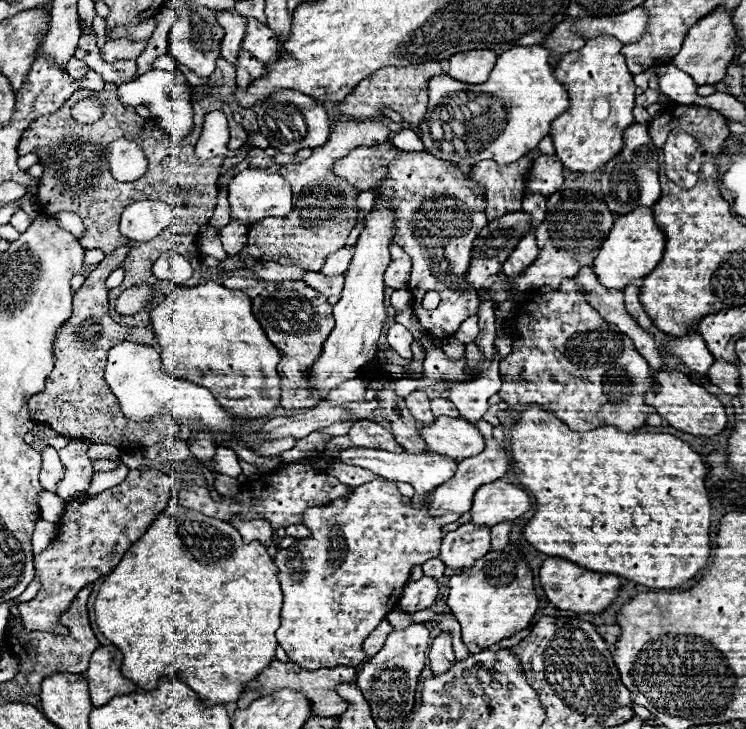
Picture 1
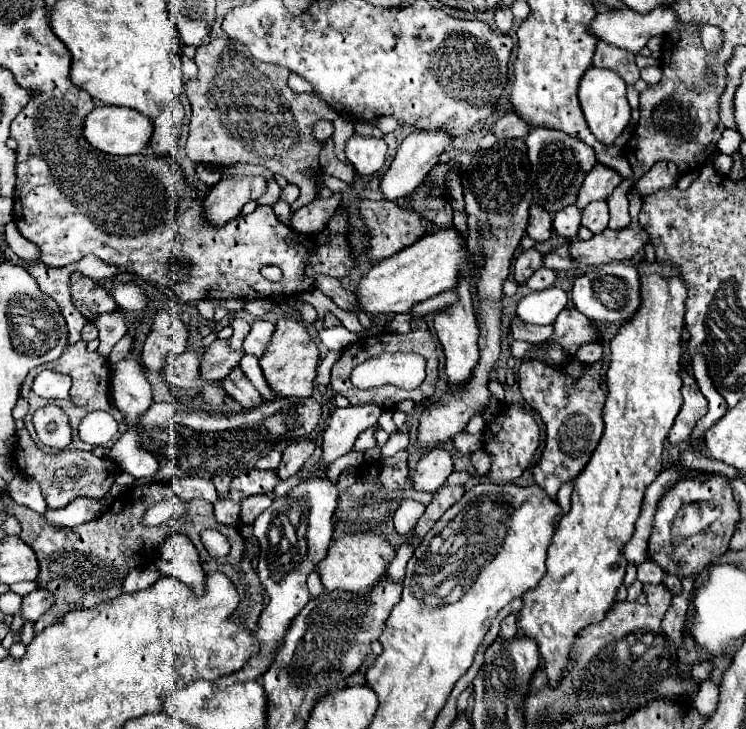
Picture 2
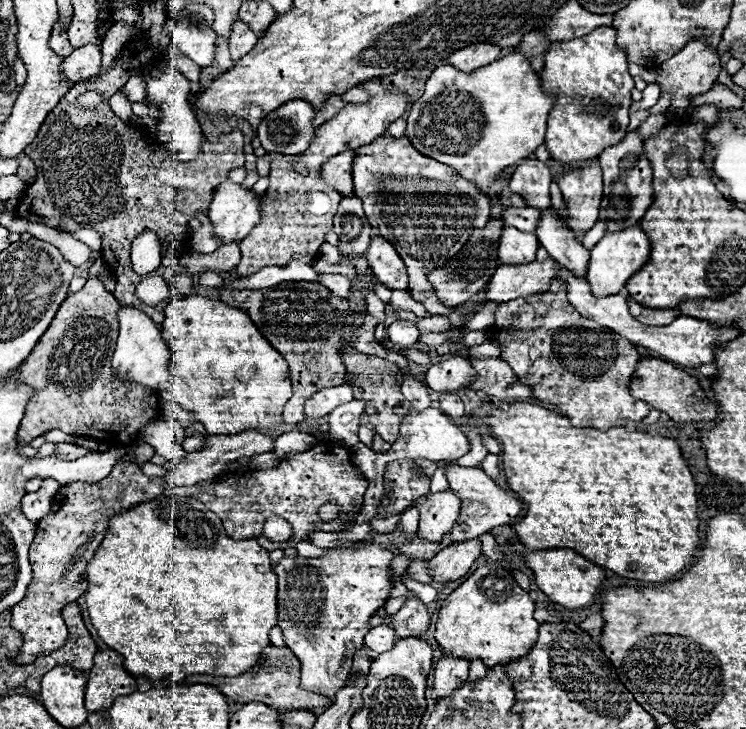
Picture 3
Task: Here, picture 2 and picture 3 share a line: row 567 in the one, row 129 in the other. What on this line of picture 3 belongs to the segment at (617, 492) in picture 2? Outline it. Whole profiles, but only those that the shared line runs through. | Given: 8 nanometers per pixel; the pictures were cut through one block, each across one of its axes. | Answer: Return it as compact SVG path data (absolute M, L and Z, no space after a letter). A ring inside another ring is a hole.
M602 26L582 38L552 42L544 62L542 86L556 94L546 130L546 146L552 158L564 164L586 162L598 158L604 148L618 144L626 136L634 80L628 74L624 50L616 46L614 28Z

